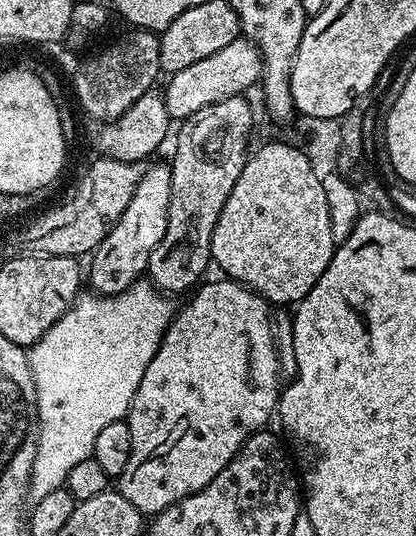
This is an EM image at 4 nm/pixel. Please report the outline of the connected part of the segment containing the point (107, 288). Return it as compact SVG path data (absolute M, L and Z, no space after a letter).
M157 168L144 173L135 190L135 196L131 196L131 204L119 216L119 220L107 232L107 236L97 245L97 249L91 255L89 270L87 266L87 282L94 286L96 293L101 296L118 296L124 294L134 282L138 281L149 269L149 257L154 248L163 240L163 232L167 232L167 212L171 200L171 180L169 170Z

